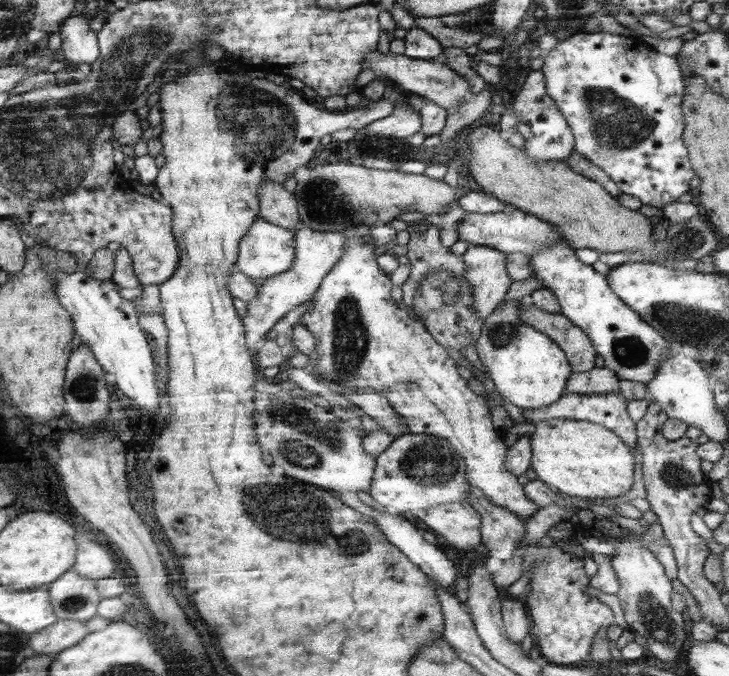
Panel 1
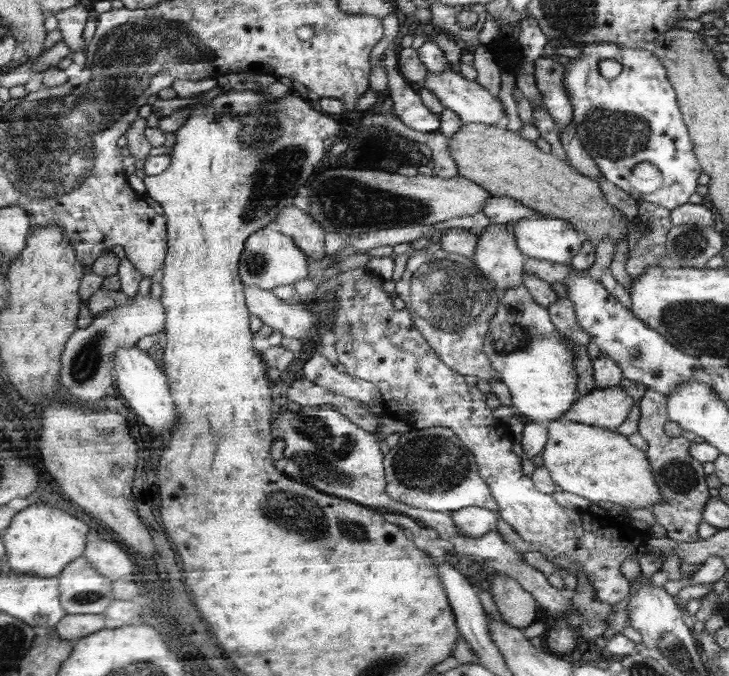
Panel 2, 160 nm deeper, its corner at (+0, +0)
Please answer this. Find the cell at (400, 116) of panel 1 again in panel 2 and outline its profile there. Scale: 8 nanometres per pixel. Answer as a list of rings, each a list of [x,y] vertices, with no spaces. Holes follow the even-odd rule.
[[[396,38],[384,53],[384,64],[389,73],[390,93],[397,97],[394,116],[399,121],[420,132],[440,131],[440,116],[430,112],[422,102],[417,87],[404,78],[399,70],[398,41]]]

